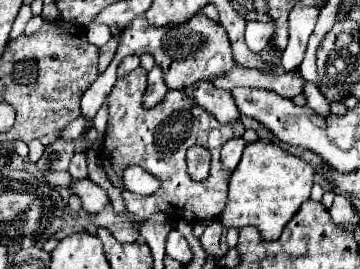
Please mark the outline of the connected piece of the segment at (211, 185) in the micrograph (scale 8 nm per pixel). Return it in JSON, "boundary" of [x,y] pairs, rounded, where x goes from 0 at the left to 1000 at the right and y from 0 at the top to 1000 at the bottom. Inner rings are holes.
{"boundary":[[[394,249],[372,257],[350,286],[333,286],[306,346],[306,405],[300,405],[300,472],[283,524],[278,599],[294,636],[300,673],[339,710],[339,740],[350,762],[356,807],[328,807],[311,766],[294,766],[278,792],[256,807],[261,836],[300,844],[317,881],[339,903],[367,903],[383,888],[383,836],[417,814],[428,792],[461,792],[483,822],[578,822],[600,814],[628,755],[633,725],[633,658],[639,636],[617,621],[611,554],[633,517],[672,509],[678,465],[661,457],[606,457],[594,428],[567,413],[550,383],[539,383],[506,338],[467,338],[461,361],[428,398],[394,398],[394,353],[406,338],[406,264]],[[533,539],[561,539],[589,569],[589,628],[572,673],[533,673],[517,643],[517,561]],[[356,613],[383,613],[406,643],[444,665],[444,703],[422,725],[378,725],[339,703],[339,636]]]}

